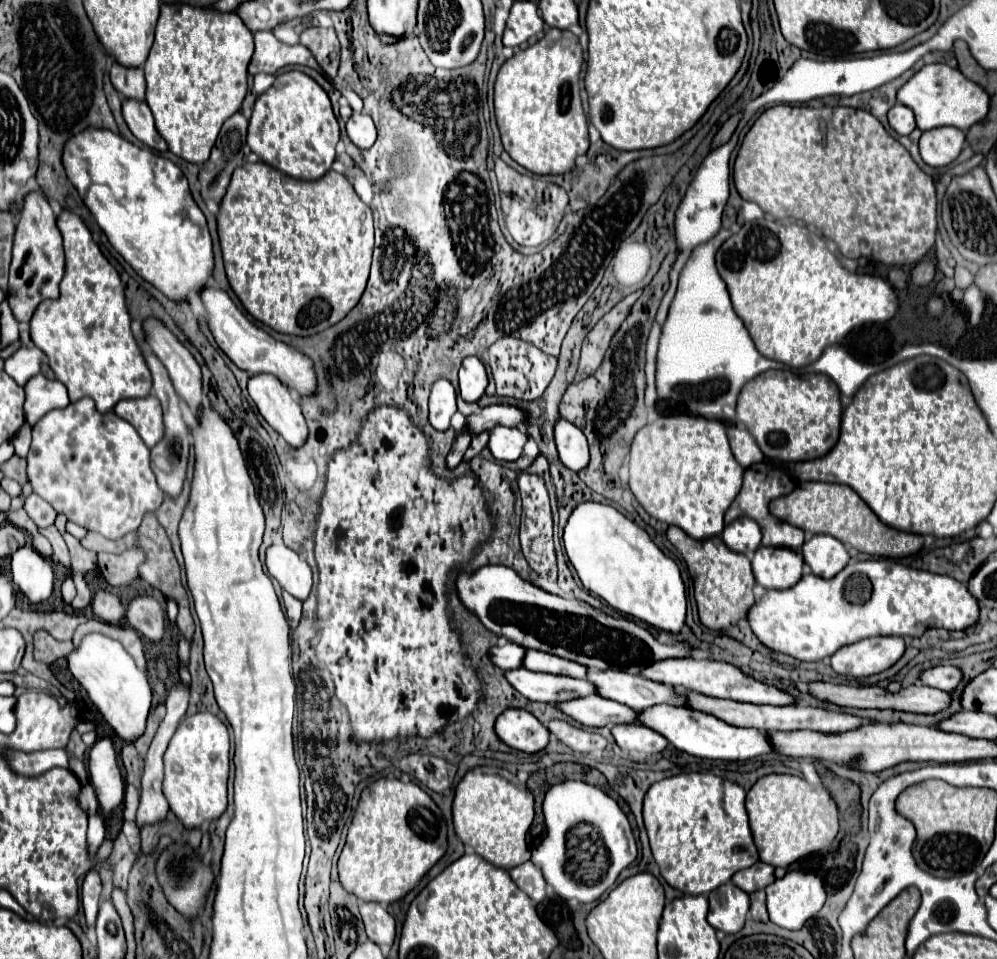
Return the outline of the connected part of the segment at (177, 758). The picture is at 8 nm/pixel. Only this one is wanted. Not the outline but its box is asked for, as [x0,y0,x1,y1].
[163,712,229,828]

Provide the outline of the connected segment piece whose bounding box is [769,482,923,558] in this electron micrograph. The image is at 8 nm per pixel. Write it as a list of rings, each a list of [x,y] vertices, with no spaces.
[[[801,482],[791,494],[779,496],[769,504],[769,512],[791,526],[797,526],[809,534],[829,534],[843,544],[851,544],[859,552],[885,558],[903,558],[915,554],[923,546],[923,538],[917,534],[893,530],[883,524],[873,510],[847,486],[827,482]]]

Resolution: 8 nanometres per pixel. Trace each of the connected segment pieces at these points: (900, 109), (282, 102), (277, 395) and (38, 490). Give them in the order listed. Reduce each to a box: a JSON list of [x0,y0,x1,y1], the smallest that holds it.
[[887,104,915,136],[247,72,339,178],[247,374,307,446],[27,398,165,540]]

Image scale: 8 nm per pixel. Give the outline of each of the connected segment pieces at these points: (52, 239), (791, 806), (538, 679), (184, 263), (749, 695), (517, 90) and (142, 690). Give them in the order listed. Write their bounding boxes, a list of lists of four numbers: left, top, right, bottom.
[[7,188,63,322],[745,774,839,866],[505,668,597,702],[61,126,213,300],[643,658,797,706],[495,30,589,174],[67,634,151,742]]

